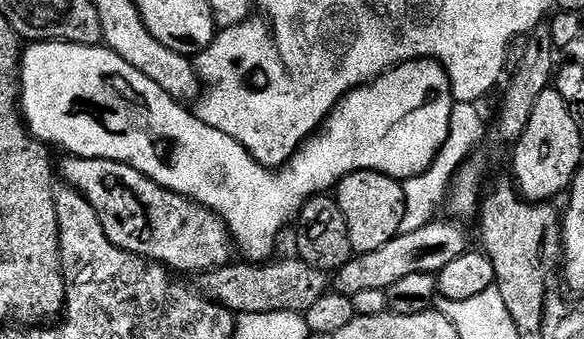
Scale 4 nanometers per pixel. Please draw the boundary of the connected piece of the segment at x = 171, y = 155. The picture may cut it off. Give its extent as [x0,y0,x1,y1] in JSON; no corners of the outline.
[19,42,451,262]

